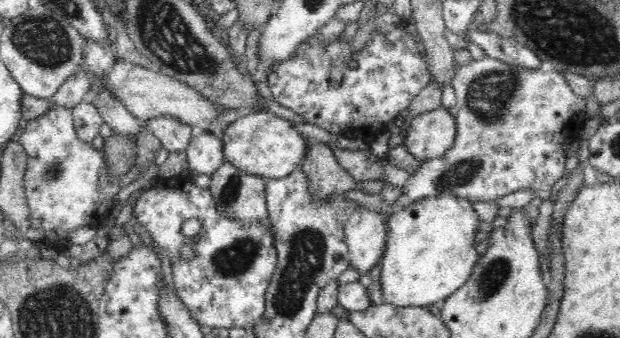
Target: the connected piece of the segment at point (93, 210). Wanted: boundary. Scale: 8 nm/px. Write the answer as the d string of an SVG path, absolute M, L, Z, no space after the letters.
M51 101L51 107L35 117L22 122L16 139L27 153L27 164L23 173L25 202L29 206L30 227L41 230L43 237L33 241L37 247L45 245L61 253L71 244L70 233L80 227L102 228L102 222L111 211L111 199L119 195L123 185L136 179L135 169L122 178L111 178L105 168L102 150L77 137L72 108Z

